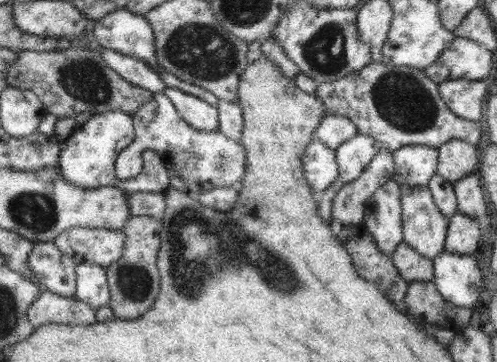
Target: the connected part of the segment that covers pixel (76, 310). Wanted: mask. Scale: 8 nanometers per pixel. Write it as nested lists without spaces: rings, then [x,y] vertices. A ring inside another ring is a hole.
[[[43,290],[31,304],[27,312],[34,328],[45,324],[65,324],[68,326],[86,326],[96,322],[96,310],[77,298]]]

